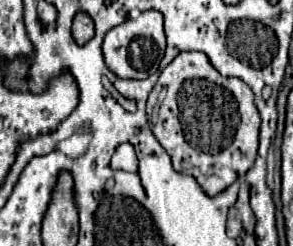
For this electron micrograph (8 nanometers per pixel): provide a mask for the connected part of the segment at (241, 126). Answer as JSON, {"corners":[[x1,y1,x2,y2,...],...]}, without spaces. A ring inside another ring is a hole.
{"corners":[[183,51,161,71,157,85,149,95,147,113,149,117,155,115,149,125,161,147,171,155,173,169,193,175,207,195,213,197,221,193,253,167,253,161,257,157,257,137,261,121,259,111,253,103,253,93,241,79,221,77,205,53]]}

